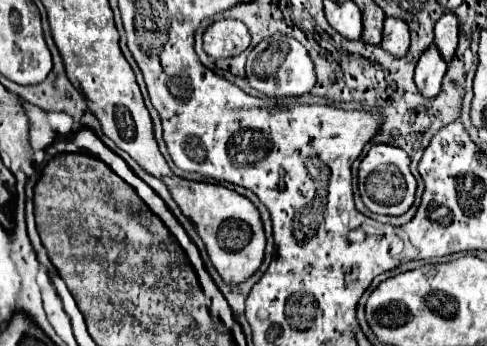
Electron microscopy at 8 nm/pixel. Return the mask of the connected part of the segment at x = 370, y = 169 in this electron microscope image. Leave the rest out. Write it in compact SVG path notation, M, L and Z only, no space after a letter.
M374 145L368 155L362 159L360 169L358 169L358 191L364 201L364 205L372 213L380 215L402 215L410 209L414 203L414 193L416 193L416 179L408 169L410 157L392 145Z

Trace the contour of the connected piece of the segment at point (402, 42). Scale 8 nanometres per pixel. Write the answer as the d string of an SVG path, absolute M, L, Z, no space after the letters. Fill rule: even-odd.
M388 17L384 21L384 39L380 43L380 47L390 53L392 57L400 59L408 53L408 47L410 47L410 33L408 33L408 27L402 19L394 19L394 17Z

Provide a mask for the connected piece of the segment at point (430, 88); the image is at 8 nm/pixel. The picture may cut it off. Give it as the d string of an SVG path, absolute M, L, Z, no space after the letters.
M432 45L428 47L418 65L416 65L416 75L414 75L414 83L418 87L418 91L422 95L426 95L426 99L432 99L440 93L440 83L442 83L442 77L446 73L446 63L444 59L440 57L438 49Z

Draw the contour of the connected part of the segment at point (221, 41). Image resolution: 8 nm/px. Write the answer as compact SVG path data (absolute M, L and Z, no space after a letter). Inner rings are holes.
M216 21L204 33L204 51L214 59L240 55L250 45L250 33L242 21Z

